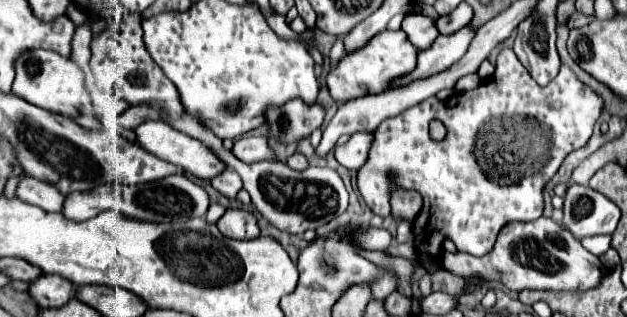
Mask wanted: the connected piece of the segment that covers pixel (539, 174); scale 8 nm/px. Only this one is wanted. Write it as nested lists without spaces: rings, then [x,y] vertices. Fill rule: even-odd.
[[[502,49],[496,59],[494,75],[488,83],[478,85],[478,89],[454,93],[444,101],[428,97],[402,113],[384,119],[374,131],[368,161],[358,169],[358,189],[368,207],[376,215],[386,217],[390,215],[388,173],[394,173],[398,187],[414,189],[424,197],[424,209],[420,213],[424,219],[414,221],[418,251],[438,257],[444,239],[452,239],[458,251],[484,255],[492,249],[502,225],[508,221],[532,221],[542,215],[542,189],[546,181],[552,179],[570,151],[586,145],[602,111],[602,97],[586,87],[568,65],[562,65],[560,73],[546,87],[540,87],[516,59],[514,51]],[[432,119],[448,125],[448,133],[442,141],[434,141],[428,135],[428,123]]]

